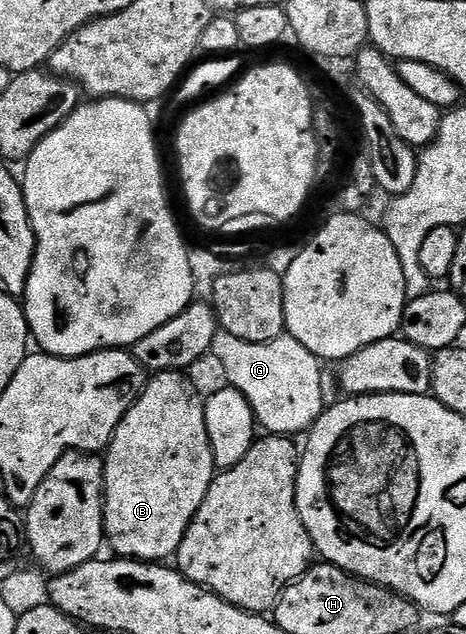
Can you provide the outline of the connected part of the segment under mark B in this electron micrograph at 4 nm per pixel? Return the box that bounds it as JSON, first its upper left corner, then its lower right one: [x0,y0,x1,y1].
[104,371,216,561]

